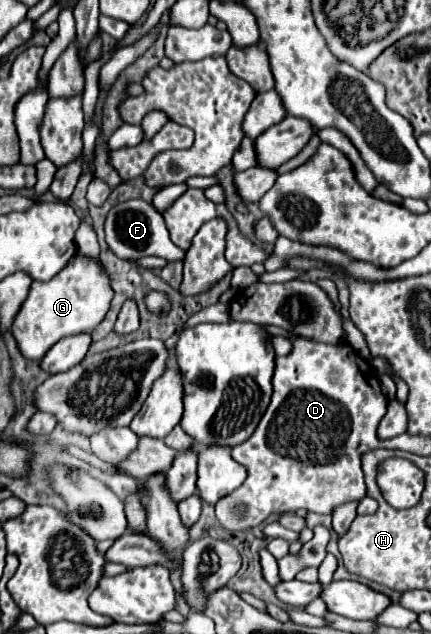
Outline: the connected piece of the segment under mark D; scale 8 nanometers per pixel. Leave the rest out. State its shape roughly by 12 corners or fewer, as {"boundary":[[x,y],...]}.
{"boundary":[[294,336],[232,448],[226,530],[362,500],[360,456],[410,448],[350,344]]}

